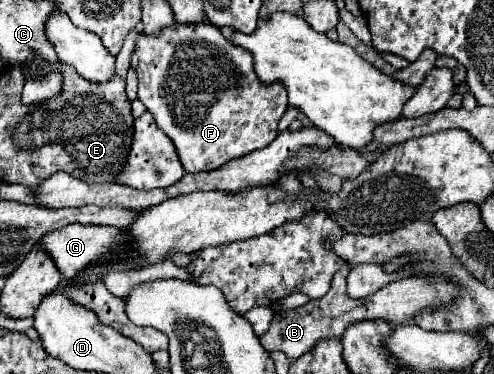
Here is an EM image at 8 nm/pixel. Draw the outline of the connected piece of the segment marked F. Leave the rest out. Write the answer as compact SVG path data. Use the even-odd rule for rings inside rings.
M209 22L175 24L161 28L157 34L141 32L131 54L131 66L139 78L139 100L153 114L157 126L173 140L185 172L211 172L233 158L269 146L287 110L285 88L261 84L253 72L253 56L225 40L221 30Z

